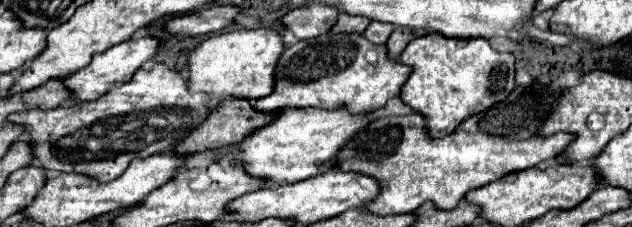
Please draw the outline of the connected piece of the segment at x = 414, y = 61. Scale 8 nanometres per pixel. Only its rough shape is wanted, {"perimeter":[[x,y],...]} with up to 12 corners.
{"perimeter":[[413,39],[401,99],[433,137],[503,101],[515,57],[487,39]]}

